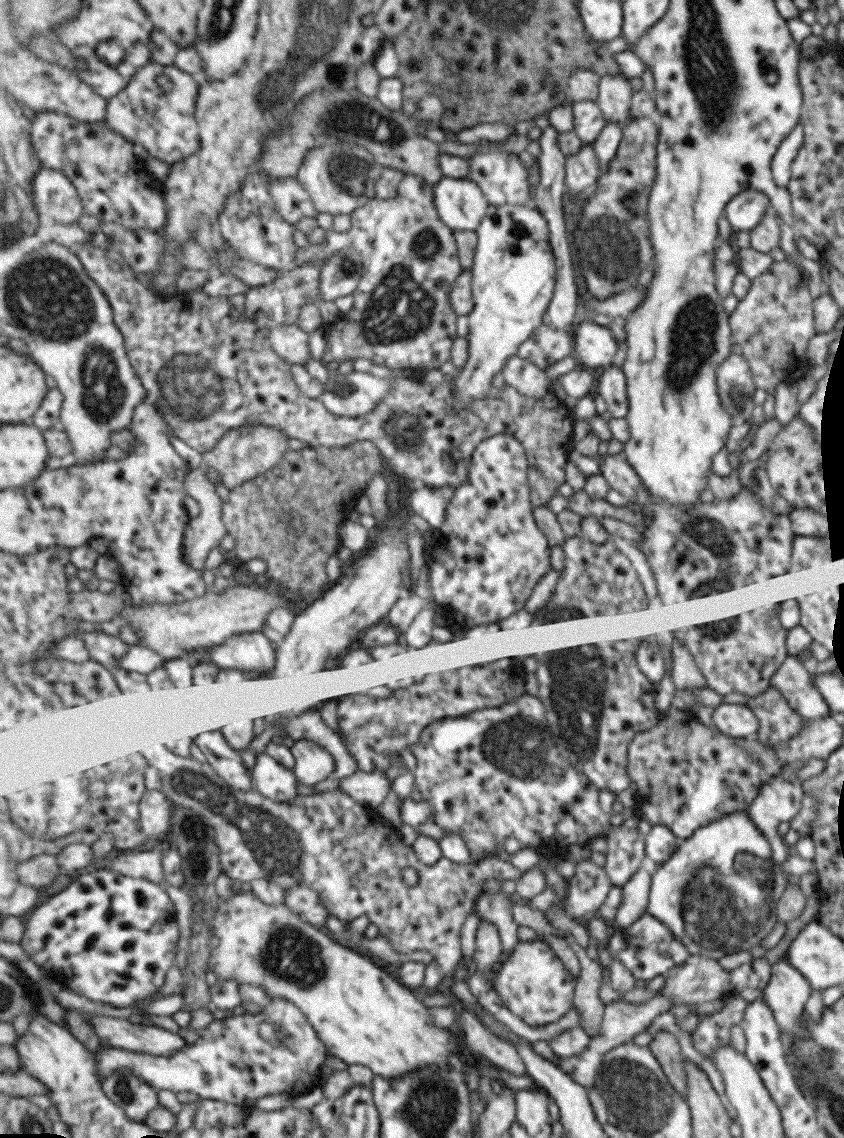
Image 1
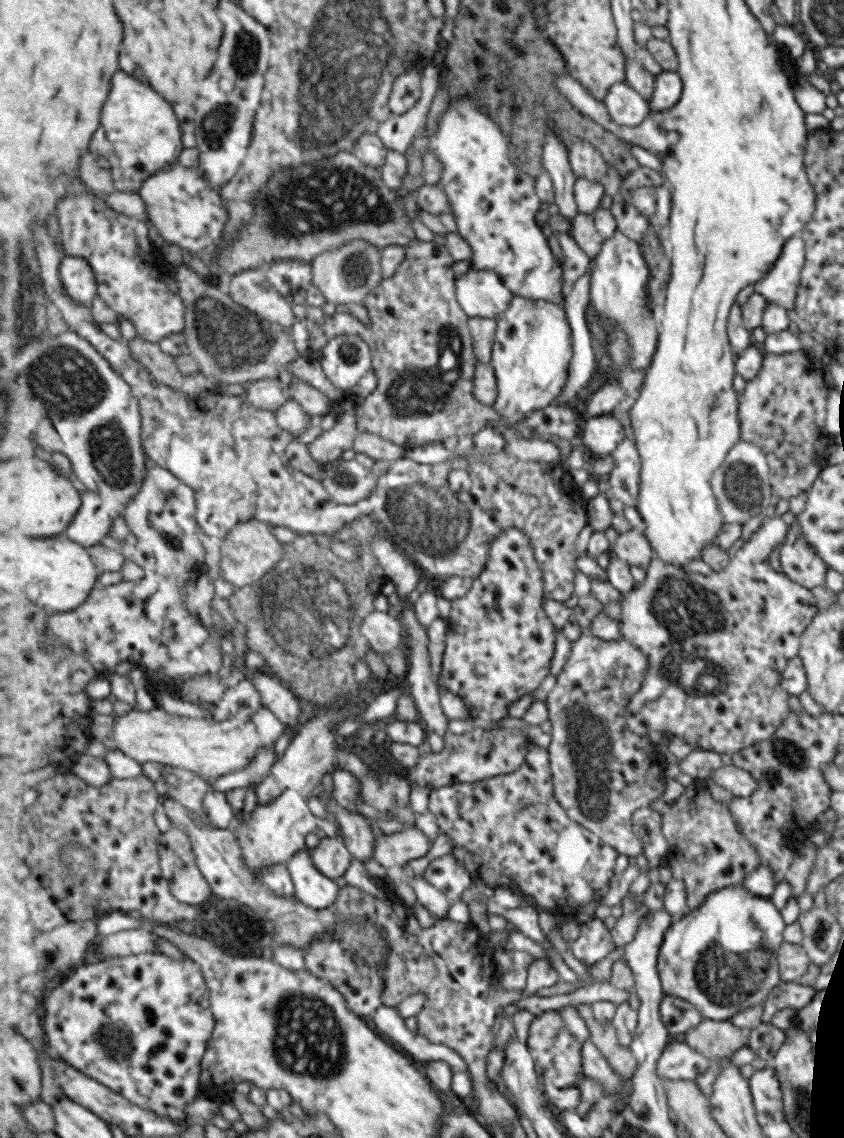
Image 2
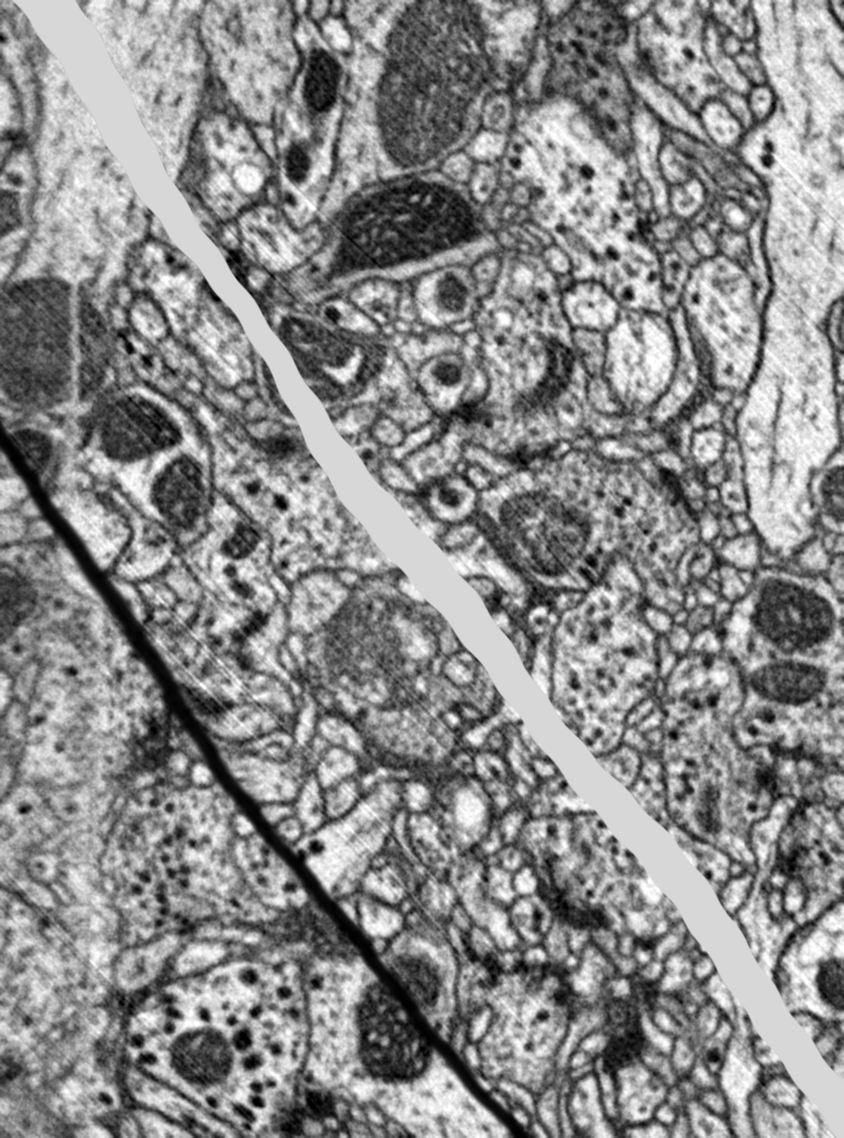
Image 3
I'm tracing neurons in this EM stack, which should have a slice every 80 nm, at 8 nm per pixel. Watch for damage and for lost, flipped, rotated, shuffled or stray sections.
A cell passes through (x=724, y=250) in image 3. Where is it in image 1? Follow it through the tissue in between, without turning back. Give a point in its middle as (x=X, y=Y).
(x=615, y=99)

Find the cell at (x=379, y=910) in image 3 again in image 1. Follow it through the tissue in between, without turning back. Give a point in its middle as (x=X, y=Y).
(x=272, y=781)

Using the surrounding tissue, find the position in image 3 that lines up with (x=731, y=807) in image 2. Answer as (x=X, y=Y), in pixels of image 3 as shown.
(x=843, y=815)

